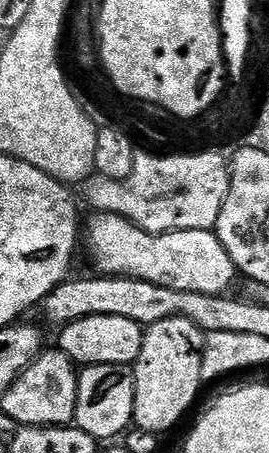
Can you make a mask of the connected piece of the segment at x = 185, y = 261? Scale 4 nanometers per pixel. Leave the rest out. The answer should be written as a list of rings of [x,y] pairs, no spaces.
[[[100,211],[90,216],[92,219],[86,220],[85,226],[81,231],[81,247],[87,255],[91,258],[91,263],[96,268],[94,269],[100,275],[120,275],[126,279],[140,279],[141,281],[149,281],[158,287],[165,289],[177,289],[185,293],[205,293],[206,295],[227,295],[230,292],[230,287],[234,285],[235,279],[237,280],[237,272],[233,261],[224,251],[224,246],[221,245],[219,238],[215,236],[214,230],[202,231],[201,229],[181,229],[180,231],[170,231],[169,233],[161,233],[160,235],[151,235],[147,231],[142,231],[136,223],[130,223],[125,217],[114,215],[108,211]]]

